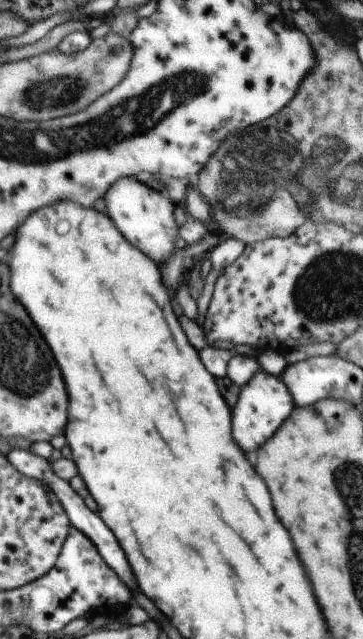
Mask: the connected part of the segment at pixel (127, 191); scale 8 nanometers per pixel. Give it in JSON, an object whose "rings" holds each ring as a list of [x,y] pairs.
{"rings":[[[126,176],[118,179],[117,183],[106,192],[104,200],[106,212],[121,233],[138,246],[138,249],[154,258],[158,265],[165,262],[174,249],[174,237],[176,237],[176,222],[172,217],[174,205],[166,199],[165,193],[138,181],[135,176]]]}

